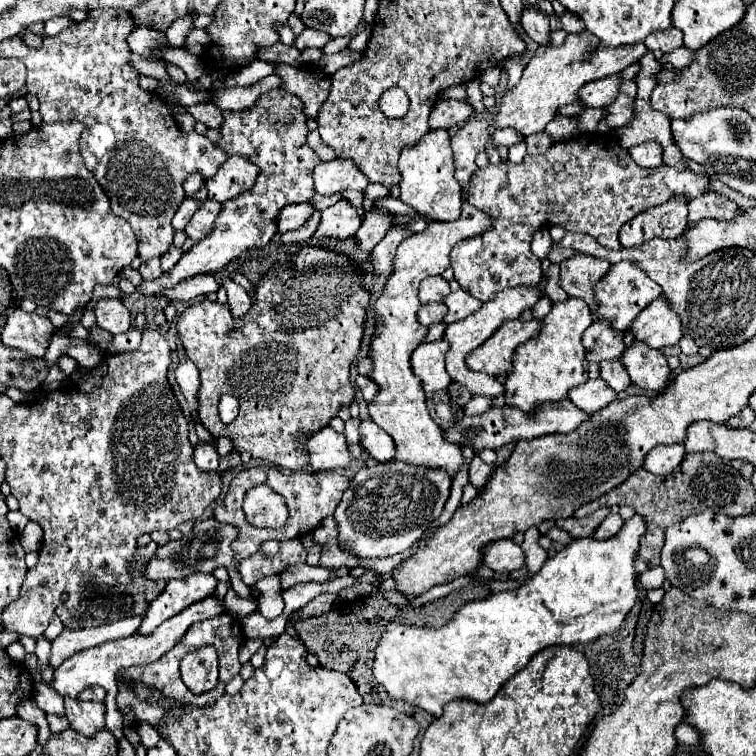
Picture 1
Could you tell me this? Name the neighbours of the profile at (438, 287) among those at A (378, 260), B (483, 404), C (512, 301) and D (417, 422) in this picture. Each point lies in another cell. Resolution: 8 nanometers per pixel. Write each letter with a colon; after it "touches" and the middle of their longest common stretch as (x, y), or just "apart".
A: apart
B: apart
C: apart
D: touches (421, 282)

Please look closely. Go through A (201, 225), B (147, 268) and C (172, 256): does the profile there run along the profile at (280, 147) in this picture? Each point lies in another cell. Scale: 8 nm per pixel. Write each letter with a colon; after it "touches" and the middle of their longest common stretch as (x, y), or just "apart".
A: touches (213, 224)
B: touches (153, 279)
C: touches (174, 265)

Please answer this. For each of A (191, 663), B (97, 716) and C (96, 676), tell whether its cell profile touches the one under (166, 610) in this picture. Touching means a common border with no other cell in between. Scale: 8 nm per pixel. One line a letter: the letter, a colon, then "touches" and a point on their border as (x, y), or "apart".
A: apart
B: apart
C: touches (174, 615)

